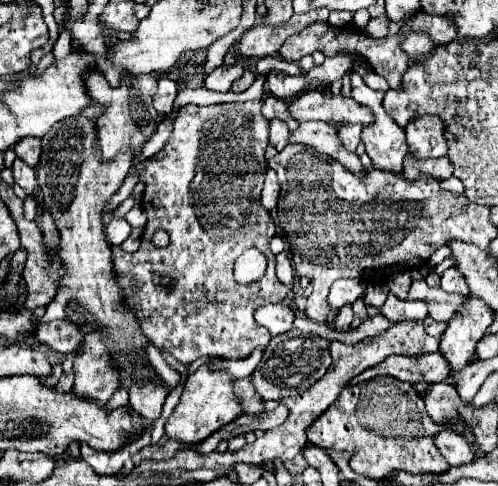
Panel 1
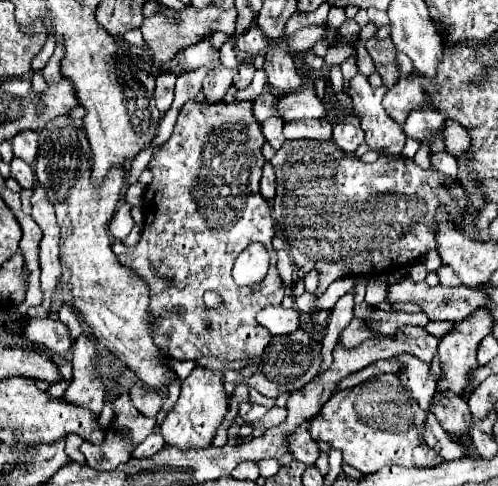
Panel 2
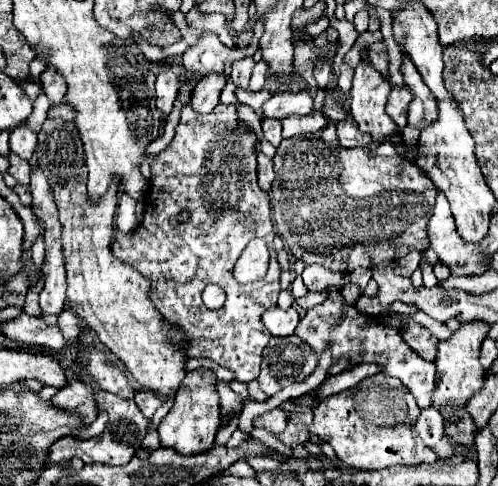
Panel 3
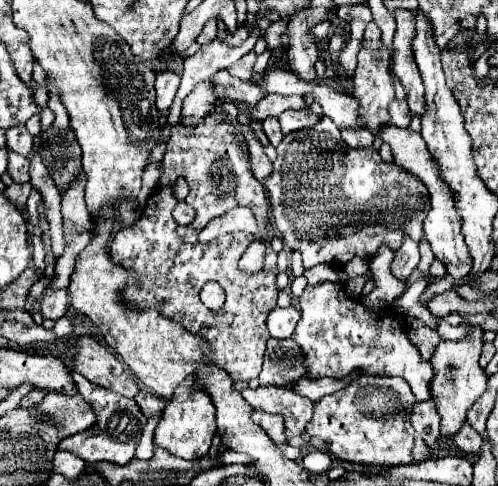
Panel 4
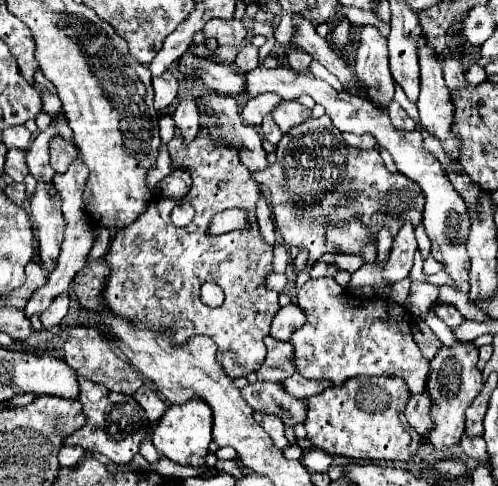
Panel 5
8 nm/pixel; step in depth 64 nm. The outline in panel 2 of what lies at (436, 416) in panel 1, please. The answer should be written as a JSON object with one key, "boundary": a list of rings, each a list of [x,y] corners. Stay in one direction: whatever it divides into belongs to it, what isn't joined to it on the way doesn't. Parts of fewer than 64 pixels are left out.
{"boundary":[[[436,392],[432,396],[432,404],[428,408],[436,420],[440,420],[442,428],[450,434],[462,436],[464,430],[472,424],[472,414],[464,396],[456,396],[456,392]]]}

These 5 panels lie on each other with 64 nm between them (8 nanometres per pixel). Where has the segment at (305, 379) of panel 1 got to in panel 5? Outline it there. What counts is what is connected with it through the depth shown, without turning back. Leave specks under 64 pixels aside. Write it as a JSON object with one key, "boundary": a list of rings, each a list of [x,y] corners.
{"boundary":[[[272,336],[264,338],[268,354],[260,370],[256,372],[258,380],[262,382],[284,382],[290,378],[296,370],[292,368],[292,344],[290,342],[278,342]]]}

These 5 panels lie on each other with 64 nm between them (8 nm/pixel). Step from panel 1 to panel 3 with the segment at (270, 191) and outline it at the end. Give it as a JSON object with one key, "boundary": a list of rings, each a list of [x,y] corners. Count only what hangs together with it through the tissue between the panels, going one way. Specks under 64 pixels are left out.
{"boundary":[[[258,150],[258,184],[264,192],[270,192],[274,182],[274,168],[272,168],[272,160],[266,158],[260,150]]]}

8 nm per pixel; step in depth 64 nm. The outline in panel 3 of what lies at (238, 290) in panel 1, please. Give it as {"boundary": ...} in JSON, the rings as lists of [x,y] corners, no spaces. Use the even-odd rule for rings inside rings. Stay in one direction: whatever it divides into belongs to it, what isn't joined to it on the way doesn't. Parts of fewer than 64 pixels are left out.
{"boundary":[[[218,104],[208,114],[196,114],[192,106],[184,106],[180,114],[180,122],[176,126],[176,134],[166,150],[162,150],[152,162],[152,178],[148,182],[148,192],[144,196],[144,218],[142,224],[130,232],[118,232],[112,254],[124,264],[134,266],[140,274],[150,280],[150,300],[156,310],[170,324],[180,324],[188,332],[188,358],[210,358],[212,362],[232,370],[236,380],[250,382],[260,374],[262,350],[270,340],[270,332],[262,324],[262,312],[274,308],[280,294],[280,266],[276,262],[276,250],[272,248],[272,210],[268,194],[264,194],[256,180],[256,144],[258,136],[238,120],[238,110],[234,104]],[[180,212],[188,212],[190,218],[186,222],[180,220]],[[238,212],[250,214],[254,224],[252,228],[244,228],[238,222]],[[252,238],[264,238],[270,248],[270,268],[268,274],[250,284],[238,284],[232,276],[232,268]],[[208,284],[218,284],[226,292],[226,304],[220,310],[208,310],[202,302],[202,290]]]}

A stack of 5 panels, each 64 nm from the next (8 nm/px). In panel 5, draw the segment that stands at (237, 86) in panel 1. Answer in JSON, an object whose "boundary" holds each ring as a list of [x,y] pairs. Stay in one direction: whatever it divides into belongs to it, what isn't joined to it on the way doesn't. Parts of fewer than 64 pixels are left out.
{"boundary":[[[246,40],[240,48],[240,54],[236,58],[236,66],[242,74],[252,72],[252,68],[258,66],[258,48],[254,48],[254,44],[250,40]]]}

